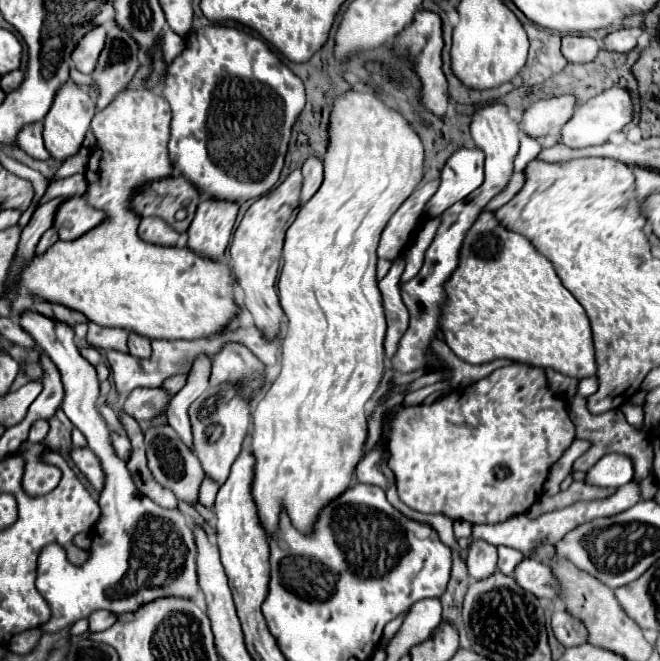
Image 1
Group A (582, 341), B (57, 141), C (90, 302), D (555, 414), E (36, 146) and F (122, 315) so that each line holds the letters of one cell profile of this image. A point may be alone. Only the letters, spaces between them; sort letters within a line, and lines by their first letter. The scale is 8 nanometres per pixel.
A
B
C F
D
E

